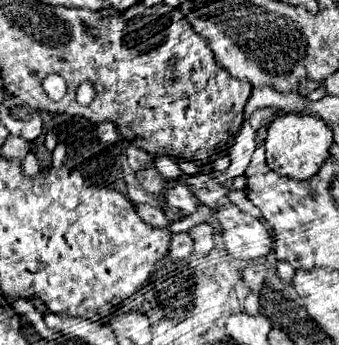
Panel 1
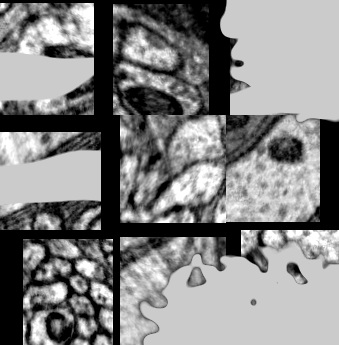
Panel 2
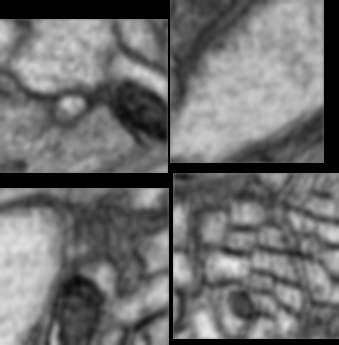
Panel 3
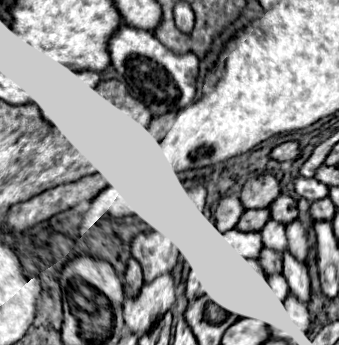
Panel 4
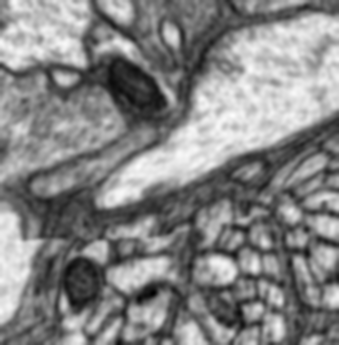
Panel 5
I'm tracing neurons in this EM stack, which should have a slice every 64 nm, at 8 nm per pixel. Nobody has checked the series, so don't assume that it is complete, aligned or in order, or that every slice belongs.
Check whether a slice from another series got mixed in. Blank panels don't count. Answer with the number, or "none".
1

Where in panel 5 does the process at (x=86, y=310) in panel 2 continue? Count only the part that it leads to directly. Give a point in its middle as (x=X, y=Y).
(x=244, y=288)

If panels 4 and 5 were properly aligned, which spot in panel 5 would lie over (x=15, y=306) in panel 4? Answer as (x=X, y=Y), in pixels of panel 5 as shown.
(x=17, y=289)

